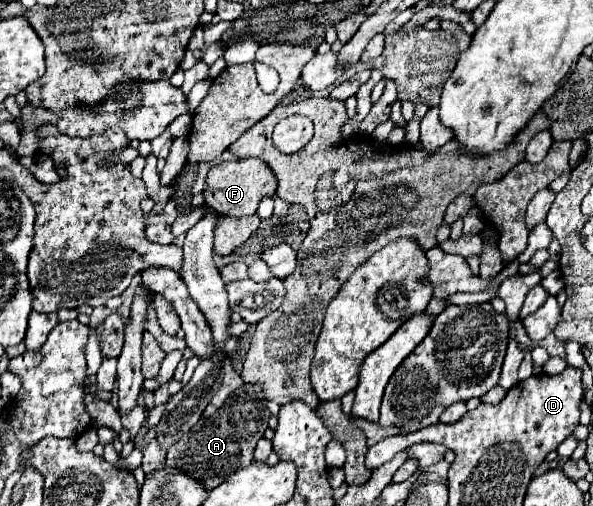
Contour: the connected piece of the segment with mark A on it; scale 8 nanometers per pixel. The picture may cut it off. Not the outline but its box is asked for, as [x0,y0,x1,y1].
[166,384,270,490]

